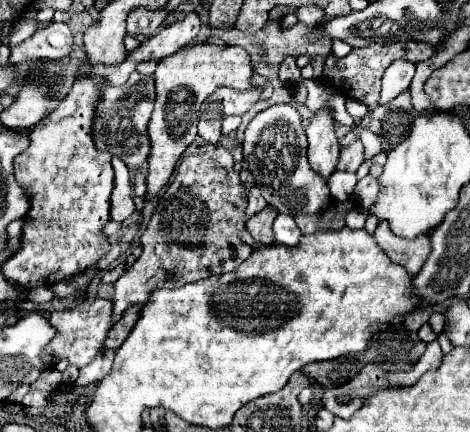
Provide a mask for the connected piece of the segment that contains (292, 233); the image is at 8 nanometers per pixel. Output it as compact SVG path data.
M278 214L272 230L274 230L274 240L278 244L286 244L286 246L296 246L302 236L290 214Z

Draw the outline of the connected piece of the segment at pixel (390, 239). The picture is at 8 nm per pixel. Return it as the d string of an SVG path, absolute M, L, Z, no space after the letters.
M380 220L376 232L376 242L380 244L380 248L384 248L384 252L396 262L402 264L404 268L408 268L408 272L418 274L424 260L430 256L430 234L420 234L414 240L406 240L402 236L396 236L386 220Z

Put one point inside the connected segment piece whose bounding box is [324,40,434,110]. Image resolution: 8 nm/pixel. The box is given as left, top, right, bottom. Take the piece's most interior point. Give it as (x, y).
(358, 75)

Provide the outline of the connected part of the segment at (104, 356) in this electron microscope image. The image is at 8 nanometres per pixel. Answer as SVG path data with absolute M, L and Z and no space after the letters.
M106 348L100 356L96 356L88 366L80 370L80 376L86 380L90 378L94 382L100 382L112 370L112 362L114 362L114 350Z

